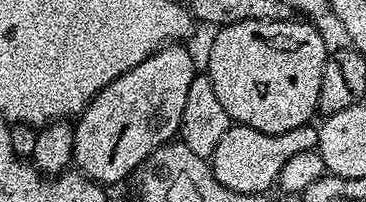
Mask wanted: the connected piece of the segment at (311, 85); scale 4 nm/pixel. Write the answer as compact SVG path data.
M306 19L241 21L221 26L215 33L218 34L210 45L210 58L206 61L205 72L233 124L247 125L256 131L275 134L309 125L315 120L313 117L318 113L320 81L324 79L328 48L314 23Z

